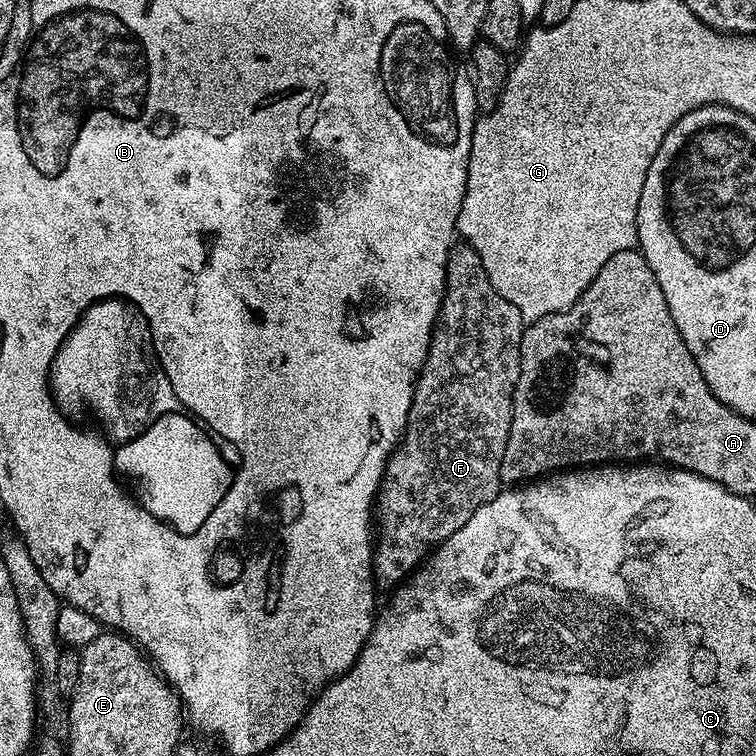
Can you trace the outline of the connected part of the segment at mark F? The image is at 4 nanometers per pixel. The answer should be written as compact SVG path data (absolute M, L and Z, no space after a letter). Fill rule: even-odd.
M467 246L453 247L448 254L448 265L446 266L446 286L444 287L444 301L440 307L440 313L436 319L436 327L432 329L432 341L428 347L428 361L421 368L416 378L416 386L412 389L412 405L408 415L408 425L404 427L404 435L400 437L396 451L389 458L384 467L384 480L380 484L380 491L376 493L374 505L374 520L378 525L378 535L374 540L374 551L372 554L372 575L377 585L395 589L404 583L409 576L413 575L423 565L424 561L458 530L458 526L466 526L470 522L474 510L486 506L502 490L500 482L500 467L502 466L502 454L506 450L506 438L510 434L510 422L512 421L512 403L514 402L514 390L518 386L518 374L520 373L520 343L526 322L518 310L518 306L510 306L498 290L486 278L486 270L482 266L482 258L472 248Z

